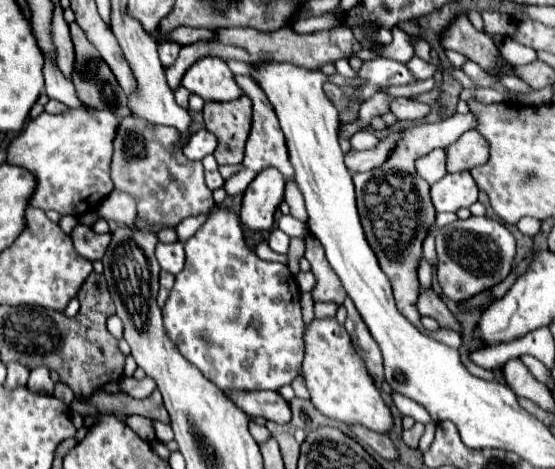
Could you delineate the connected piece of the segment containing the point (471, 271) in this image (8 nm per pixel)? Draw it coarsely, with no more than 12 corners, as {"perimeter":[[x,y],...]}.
{"perimeter":[[470,216],[436,230],[442,292],[466,302],[512,270],[514,236]]}

